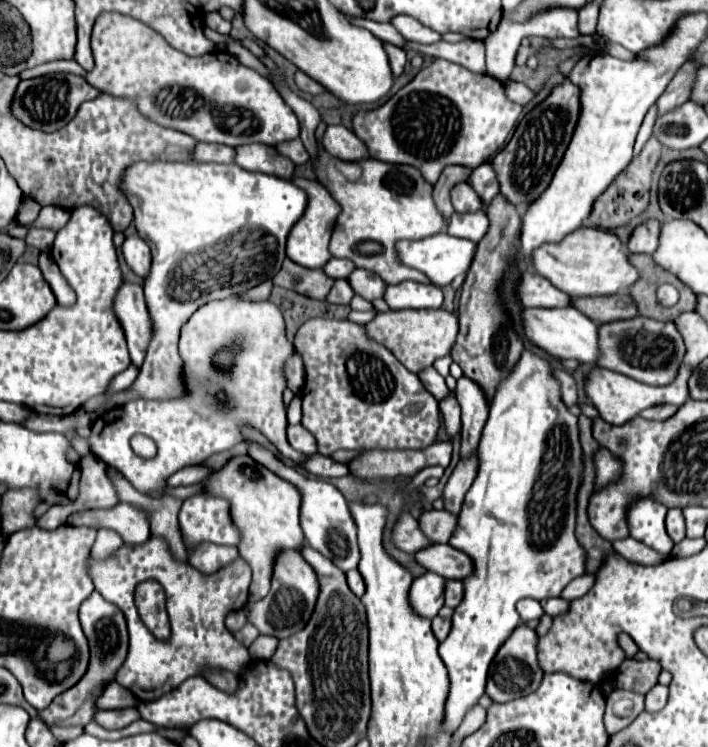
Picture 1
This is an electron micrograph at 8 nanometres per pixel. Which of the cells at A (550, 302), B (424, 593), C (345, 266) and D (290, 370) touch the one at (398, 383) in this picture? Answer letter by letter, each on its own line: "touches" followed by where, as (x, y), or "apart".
A: apart
B: apart
C: apart
D: touches (304, 368)

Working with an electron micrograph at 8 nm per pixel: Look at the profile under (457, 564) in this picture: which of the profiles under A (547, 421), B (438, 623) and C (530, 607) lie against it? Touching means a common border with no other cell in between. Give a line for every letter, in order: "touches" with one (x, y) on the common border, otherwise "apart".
A: touches (465, 554)
B: apart
C: apart

